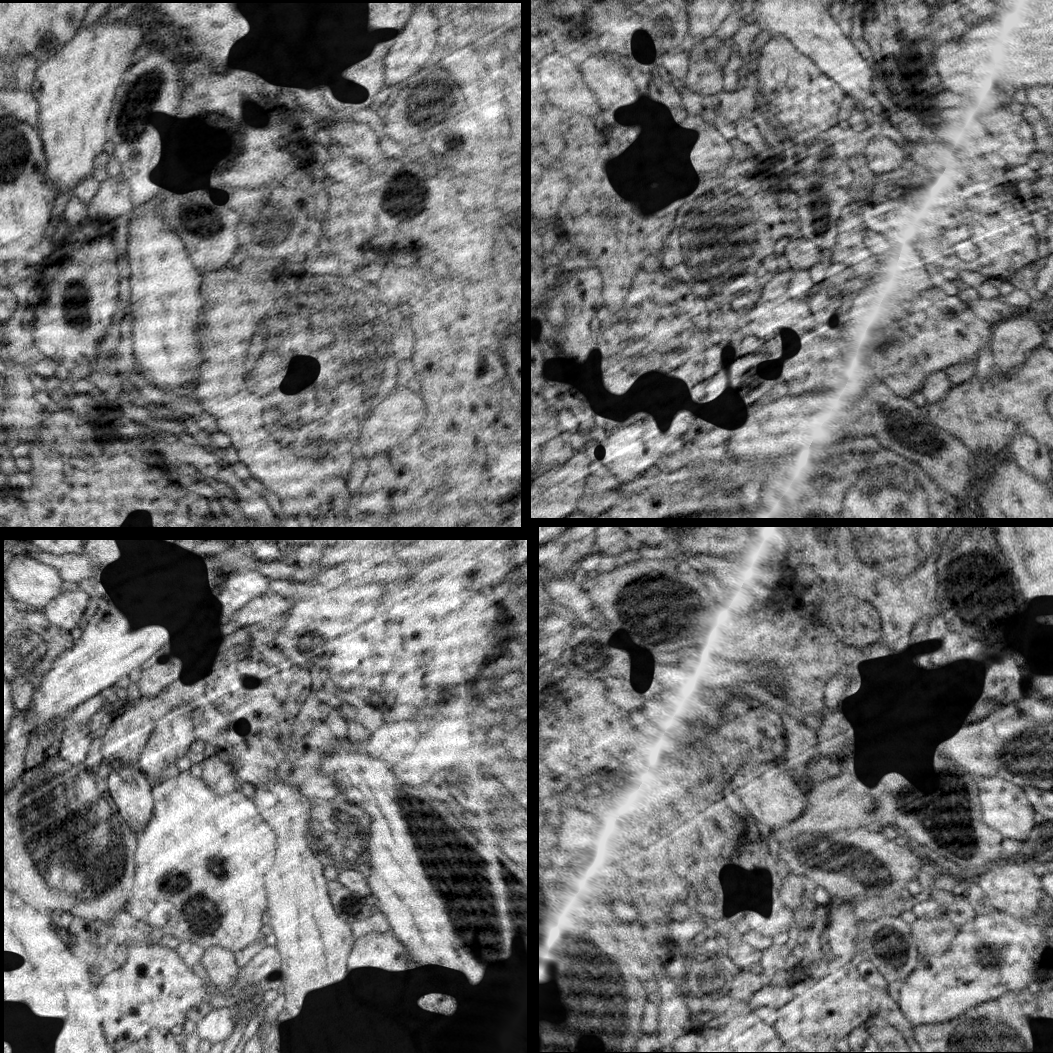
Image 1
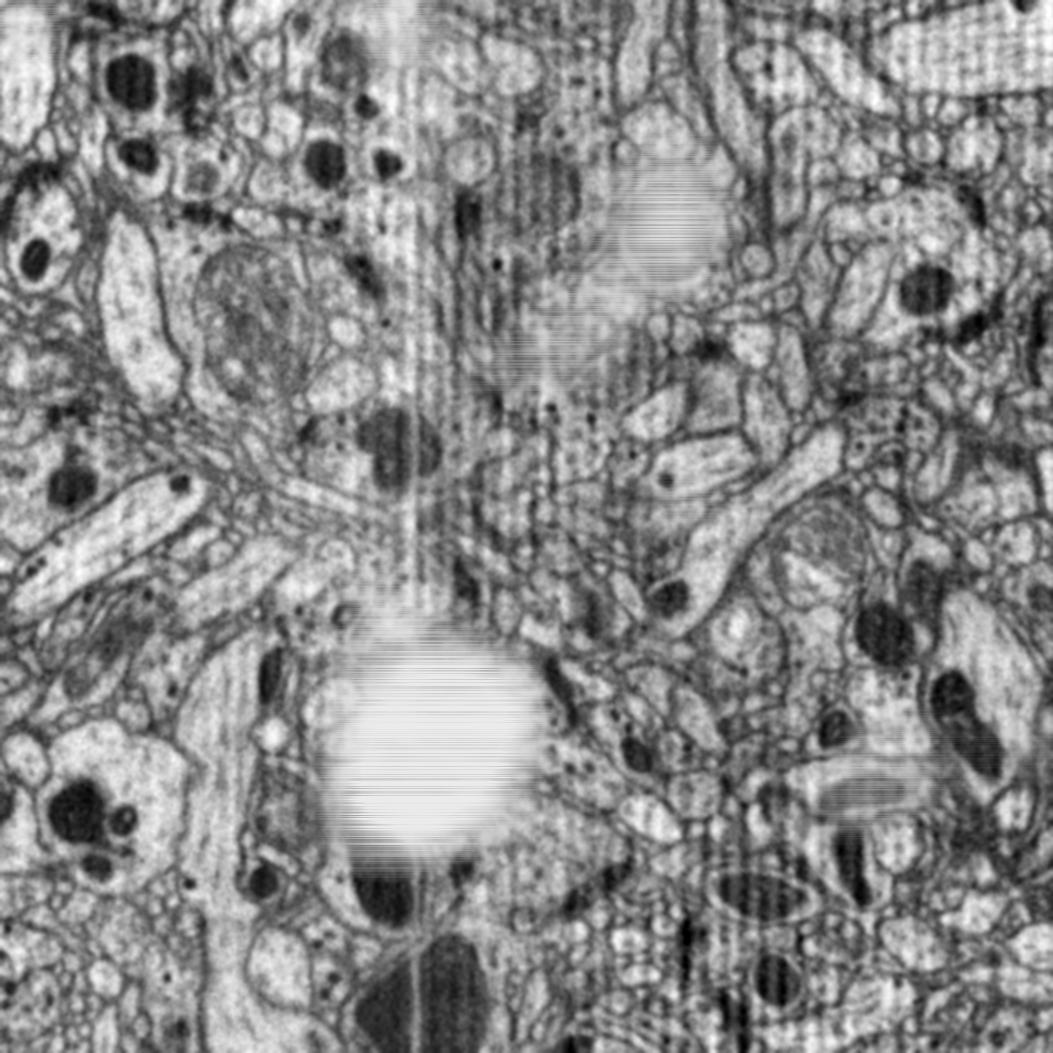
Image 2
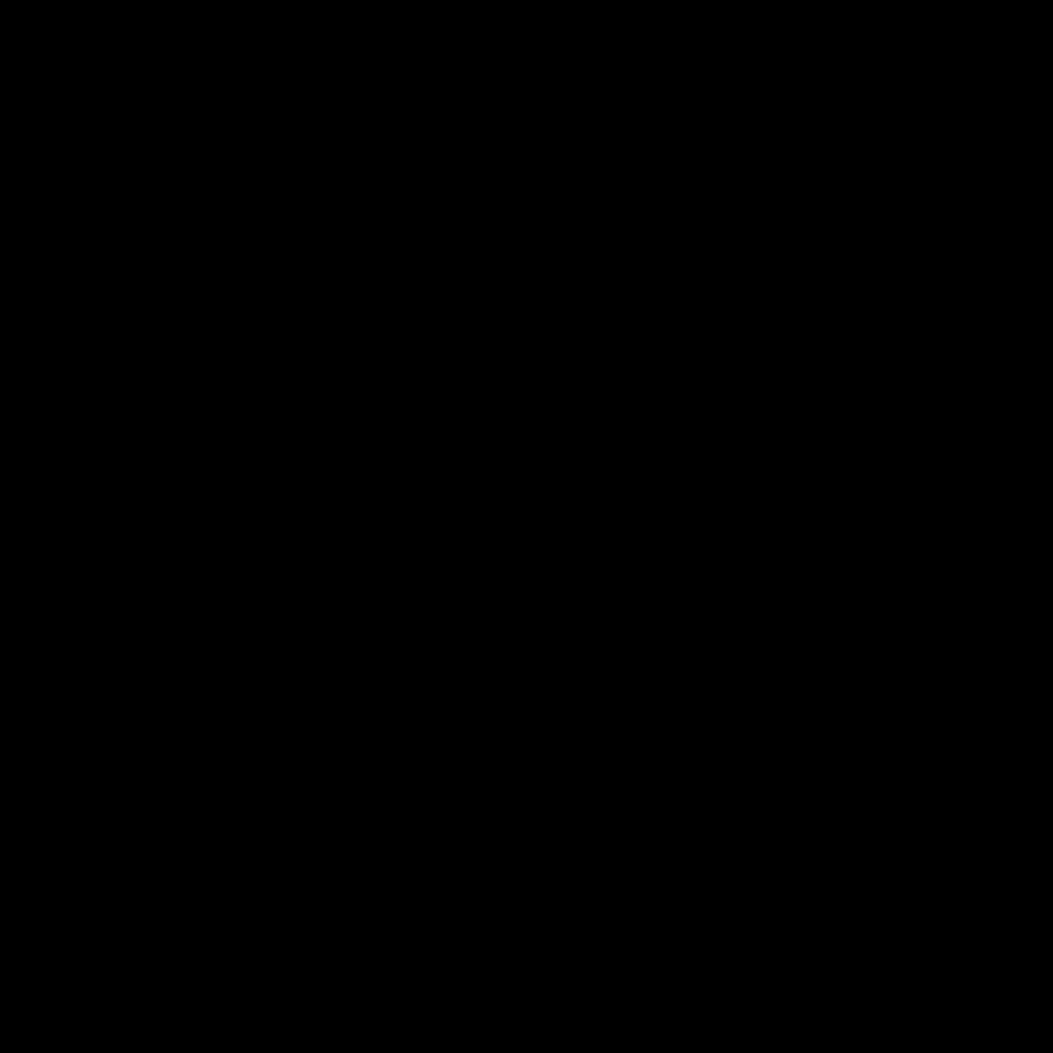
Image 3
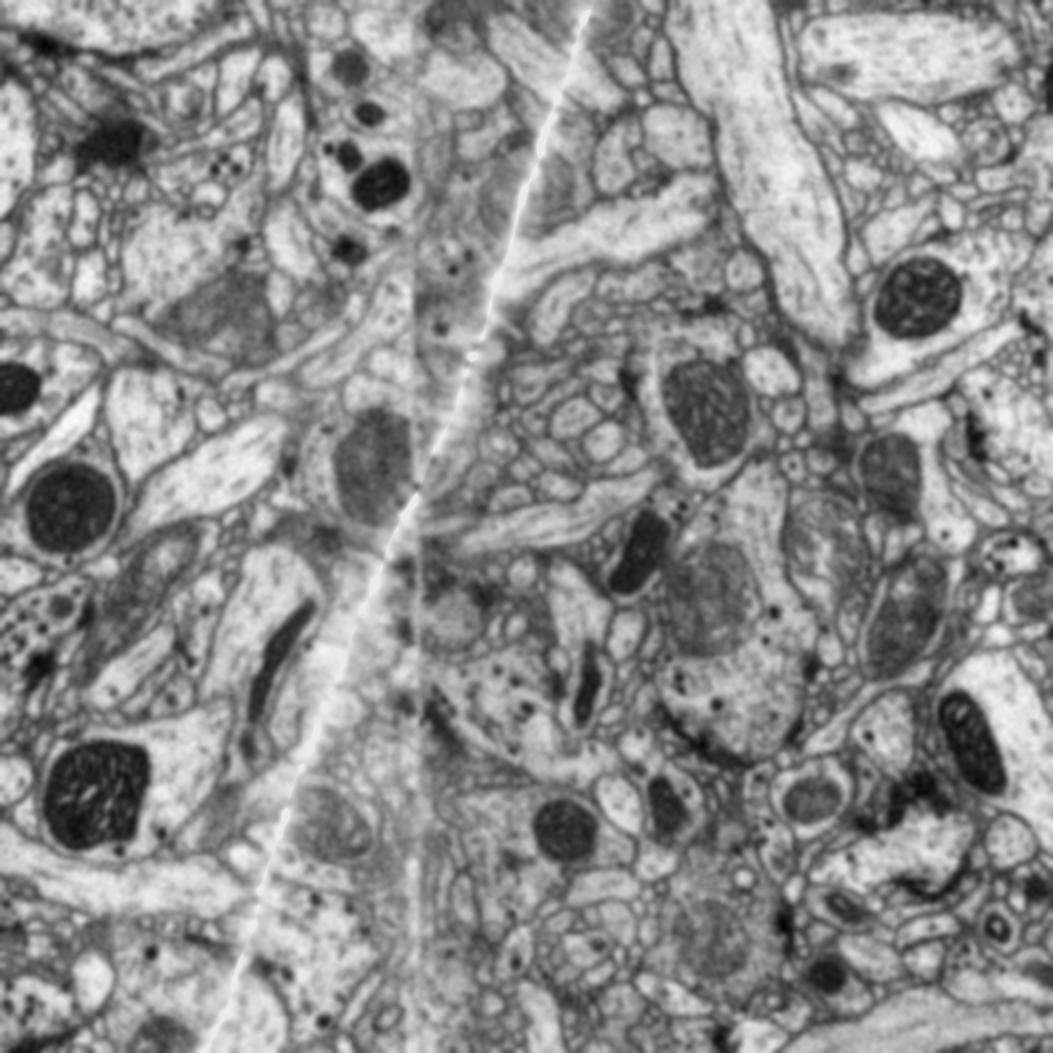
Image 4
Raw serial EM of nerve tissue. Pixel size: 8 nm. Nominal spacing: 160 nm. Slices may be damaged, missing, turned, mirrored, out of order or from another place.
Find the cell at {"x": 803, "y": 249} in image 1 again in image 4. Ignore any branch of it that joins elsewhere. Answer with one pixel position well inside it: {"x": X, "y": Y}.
{"x": 745, "y": 273}

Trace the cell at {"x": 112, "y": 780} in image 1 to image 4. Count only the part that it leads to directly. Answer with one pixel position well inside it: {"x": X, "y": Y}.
{"x": 8, "y": 777}

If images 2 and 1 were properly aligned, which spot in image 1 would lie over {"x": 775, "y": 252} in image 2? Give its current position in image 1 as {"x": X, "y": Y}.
{"x": 812, "y": 249}

